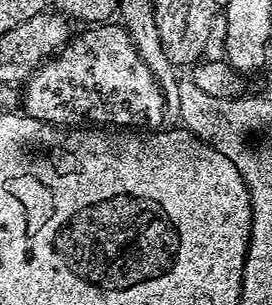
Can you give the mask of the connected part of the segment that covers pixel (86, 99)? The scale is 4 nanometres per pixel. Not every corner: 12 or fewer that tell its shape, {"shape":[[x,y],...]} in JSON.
{"shape":[[117,21],[23,83],[55,127],[157,129],[167,102]]}

